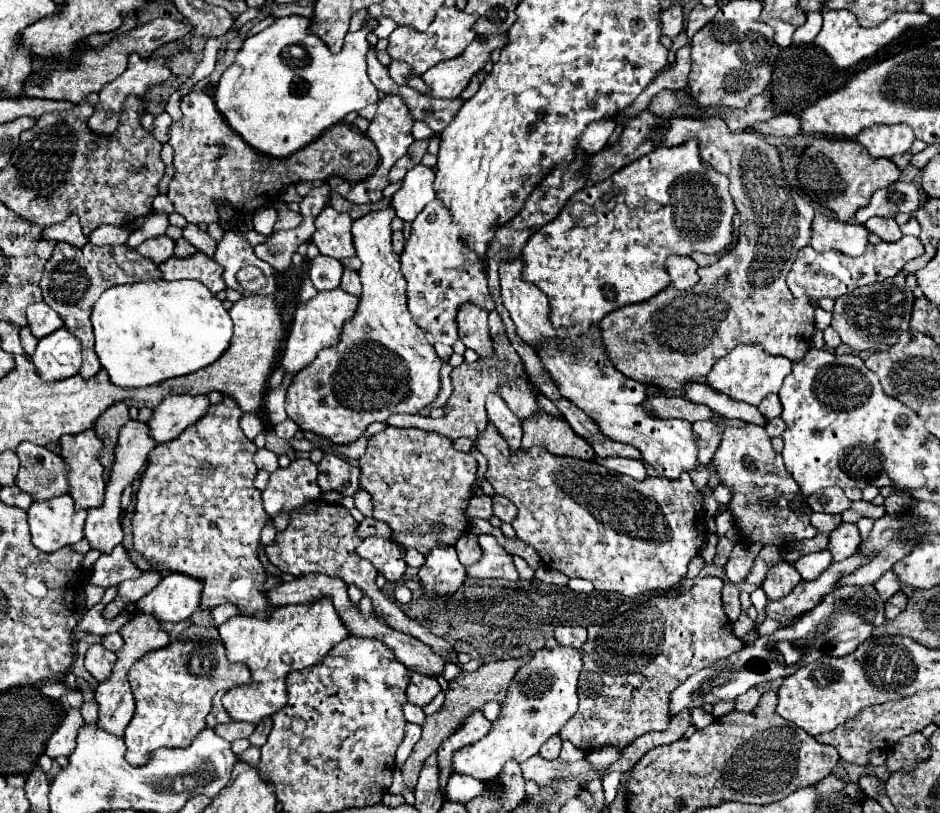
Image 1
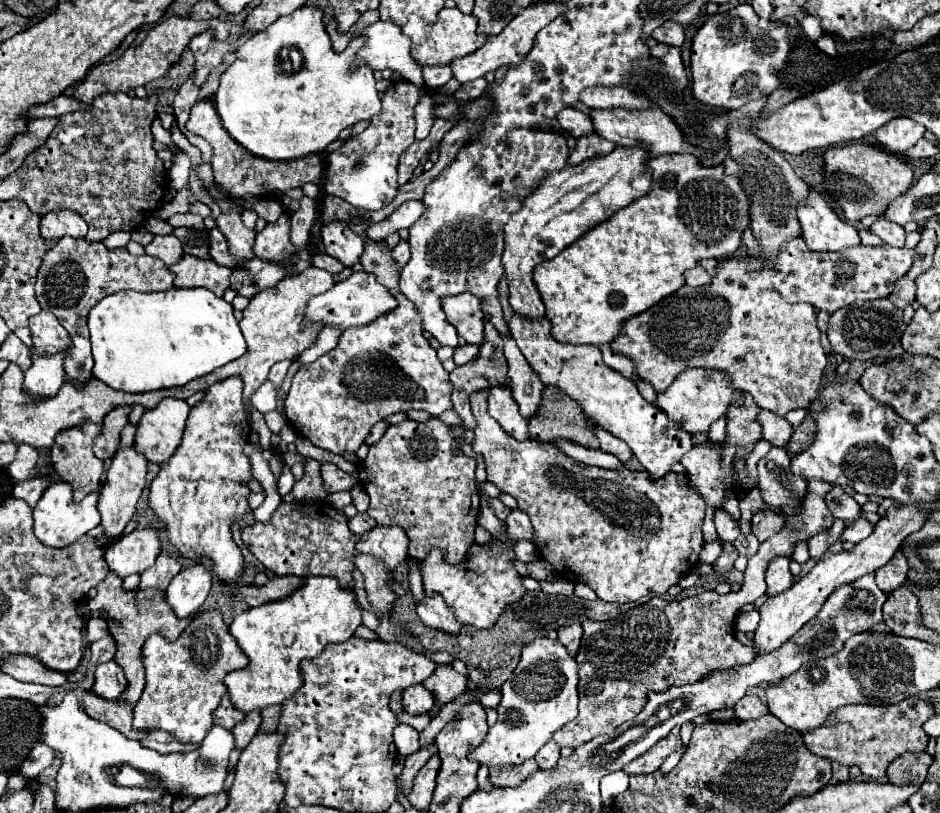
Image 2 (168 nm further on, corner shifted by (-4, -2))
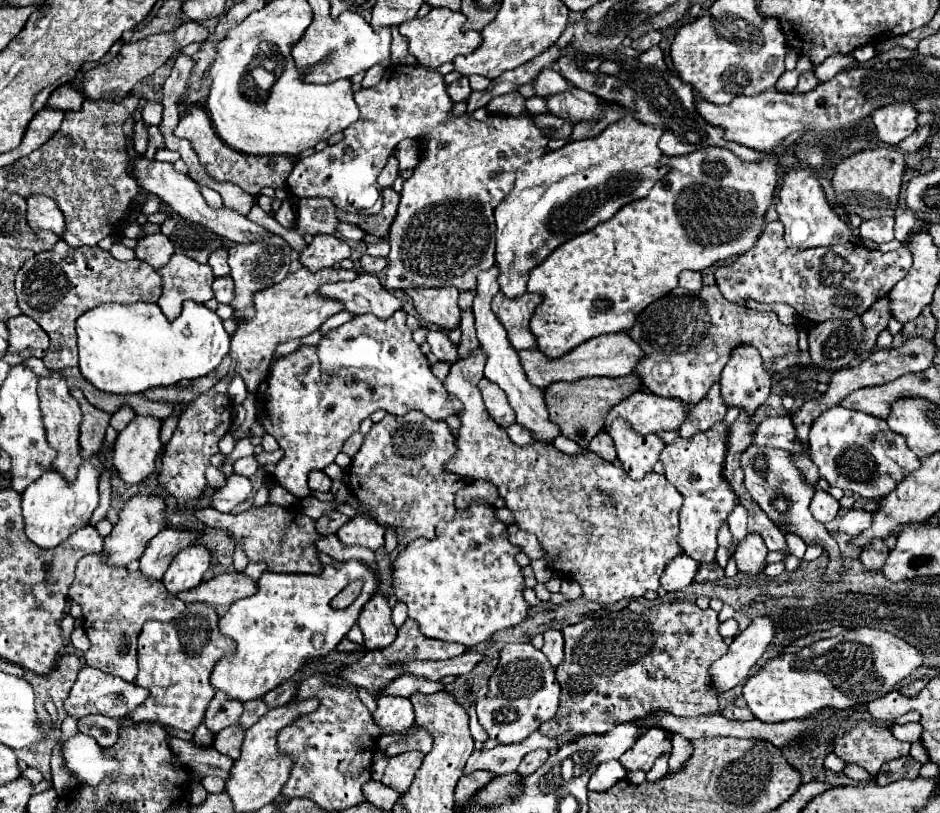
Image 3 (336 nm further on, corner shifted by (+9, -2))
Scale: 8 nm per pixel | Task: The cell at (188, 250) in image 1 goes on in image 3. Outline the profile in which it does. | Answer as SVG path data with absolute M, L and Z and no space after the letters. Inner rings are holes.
M172 215L160 225L160 231L172 241L174 253L182 253L198 263L206 263L208 255L222 247L224 239L202 225L196 225L180 215Z

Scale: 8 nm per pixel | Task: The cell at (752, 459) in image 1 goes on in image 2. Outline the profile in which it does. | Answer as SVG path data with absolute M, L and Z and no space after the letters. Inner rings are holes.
M737 393L727 413L727 443L747 445L761 439L761 425L757 421L761 407L747 393Z

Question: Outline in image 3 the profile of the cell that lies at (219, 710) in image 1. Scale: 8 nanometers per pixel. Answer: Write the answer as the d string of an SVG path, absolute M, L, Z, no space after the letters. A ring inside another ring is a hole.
M216 691L214 699L210 701L206 715L204 715L204 725L216 735L222 729L236 725L242 713L242 703L236 699L228 699L222 691Z

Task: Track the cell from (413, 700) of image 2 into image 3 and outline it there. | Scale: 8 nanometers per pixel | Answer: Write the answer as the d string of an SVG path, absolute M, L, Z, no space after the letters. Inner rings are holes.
M382 695L378 699L378 709L374 713L374 721L386 733L404 731L414 723L414 707L412 707L410 699Z

